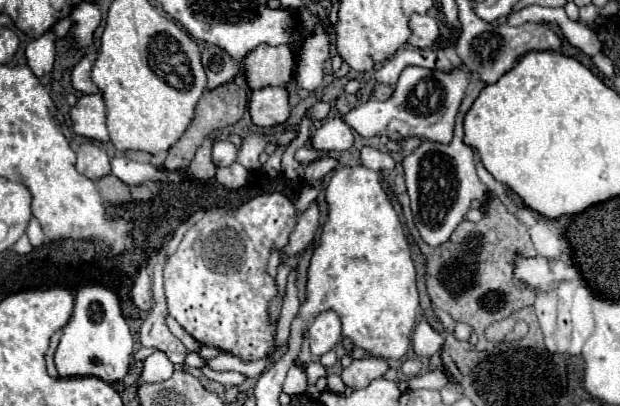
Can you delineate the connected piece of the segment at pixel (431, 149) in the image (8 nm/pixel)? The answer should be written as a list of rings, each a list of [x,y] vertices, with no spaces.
[[[478,81],[470,95],[464,97],[460,113],[456,117],[454,137],[448,145],[434,143],[434,141],[422,141],[406,159],[404,159],[404,179],[410,195],[412,215],[414,223],[422,235],[422,239],[436,247],[450,239],[456,225],[464,219],[466,211],[470,209],[470,201],[480,199],[484,201],[488,197],[486,185],[476,175],[476,163],[474,163],[474,149],[470,145],[464,145],[462,141],[462,119],[478,93],[485,87],[485,83]]]

